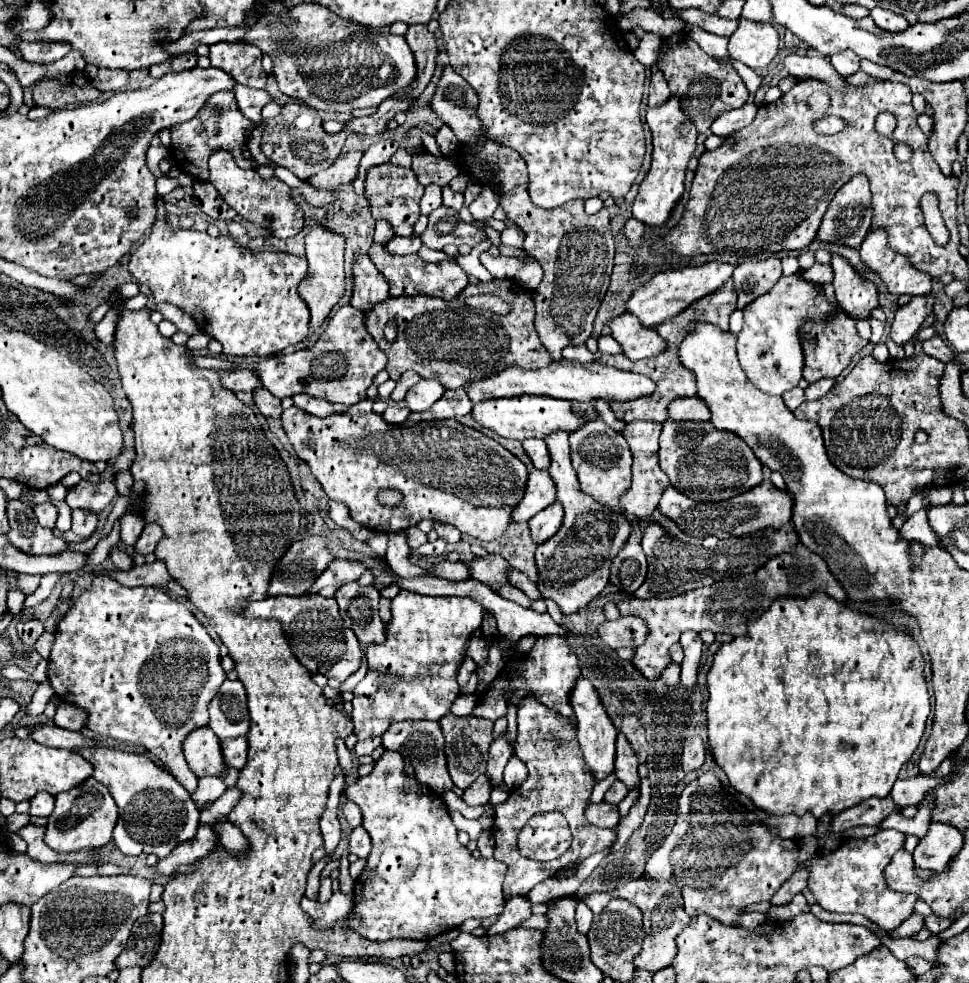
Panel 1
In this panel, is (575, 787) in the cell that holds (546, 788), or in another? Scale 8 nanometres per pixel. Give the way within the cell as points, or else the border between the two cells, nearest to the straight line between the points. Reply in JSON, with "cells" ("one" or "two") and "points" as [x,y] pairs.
{"cells":"one","points":[[561,784]]}

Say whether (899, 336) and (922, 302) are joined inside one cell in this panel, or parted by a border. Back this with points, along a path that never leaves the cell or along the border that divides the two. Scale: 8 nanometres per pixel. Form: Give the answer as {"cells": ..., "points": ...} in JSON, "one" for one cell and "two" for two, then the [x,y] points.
{"cells":"one","points":[[907,313]]}

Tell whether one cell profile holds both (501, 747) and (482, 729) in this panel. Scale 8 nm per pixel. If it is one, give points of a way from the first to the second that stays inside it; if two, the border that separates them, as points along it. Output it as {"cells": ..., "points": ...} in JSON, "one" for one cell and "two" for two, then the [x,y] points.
{"cells":"two","points":[[485,774],[485,768],[488,760],[488,751],[490,745],[492,744],[492,741],[495,738]]}

